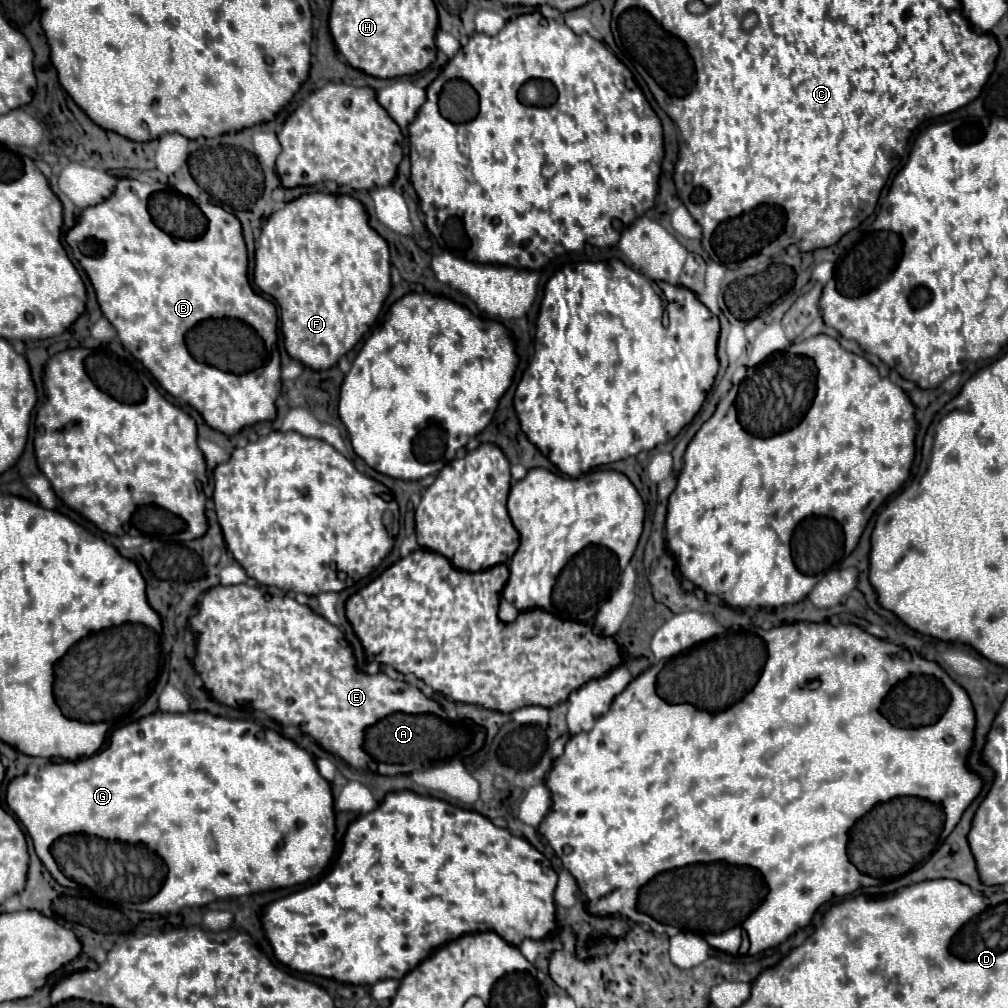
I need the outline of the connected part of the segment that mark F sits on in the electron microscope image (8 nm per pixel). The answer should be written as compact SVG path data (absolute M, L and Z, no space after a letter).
M310 192L276 210L262 228L256 244L256 286L270 294L282 312L282 332L292 358L314 370L332 368L340 356L352 350L372 330L390 292L388 242L368 224L366 208L352 196Z

